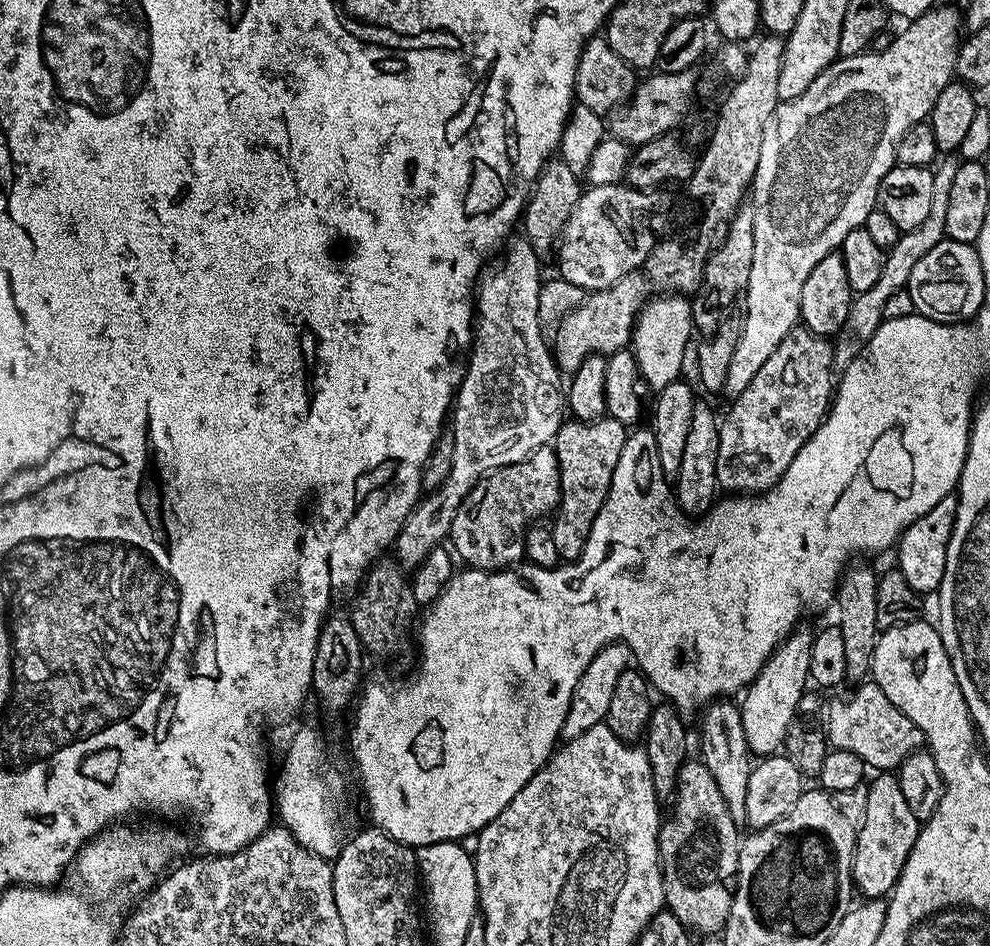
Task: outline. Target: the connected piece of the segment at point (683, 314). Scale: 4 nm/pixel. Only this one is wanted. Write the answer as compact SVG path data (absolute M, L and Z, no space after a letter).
M664 294L645 304L636 317L630 347L636 354L640 379L646 382L649 389L659 390L681 379L680 371L684 368L684 355L688 352L688 339L691 336L694 336L692 305L683 295Z

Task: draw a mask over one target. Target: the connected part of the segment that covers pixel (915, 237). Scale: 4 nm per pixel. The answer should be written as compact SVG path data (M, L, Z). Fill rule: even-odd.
M948 154L935 165L932 173L934 195L922 226L909 232L900 233L898 242L894 247L887 249L882 274L878 278L878 282L874 282L874 286L870 286L870 290L859 293L853 299L850 314L846 314L846 322L836 333L832 344L832 363L837 369L842 370L850 362L854 362L854 358L858 358L858 354L870 342L870 338L874 338L874 330L878 330L878 326L884 320L886 298L890 298L890 294L907 289L910 270L914 270L914 266L918 266L918 258L930 254L930 250L934 250L934 246L938 246L938 242L946 239L944 231L946 230L946 209L950 199L950 186L954 183L954 174L958 174L960 163L961 161L955 155Z

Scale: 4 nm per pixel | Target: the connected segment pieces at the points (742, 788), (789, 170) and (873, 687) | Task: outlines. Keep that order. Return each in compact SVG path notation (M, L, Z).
M717 698L703 709L704 717L700 720L700 752L699 759L703 760L706 770L710 770L714 783L722 793L722 798L726 801L726 810L730 810L730 818L734 818L737 826L747 825L746 818L746 793L750 790L750 774L754 767L753 753L748 751L746 742L746 730L742 730L742 714L735 703L731 704L731 699Z
M937 6L931 8L929 12L923 12L917 20L911 21L904 27L908 28L902 29L897 36L893 35L889 39L886 50L881 52L867 50L860 52L857 56L837 58L830 67L822 70L822 74L818 74L818 78L814 78L814 82L810 82L810 86L806 86L806 94L798 94L798 98L793 100L780 101L774 114L770 114L770 122L766 122L766 130L762 133L762 150L758 150L758 170L754 174L750 189L750 203L754 210L754 262L750 266L750 282L746 293L748 309L742 313L744 322L742 338L738 338L734 359L730 362L730 374L726 374L724 392L727 395L730 394L729 397L740 396L742 390L746 390L746 386L750 386L750 381L753 380L754 374L758 374L758 369L766 363L766 358L770 358L770 354L774 354L774 350L778 350L778 342L782 342L782 338L786 338L786 334L790 334L790 330L797 327L800 318L802 286L806 283L810 270L814 270L814 266L818 266L818 262L822 262L822 258L826 258L826 254L837 251L846 238L846 234L850 234L850 230L863 228L866 218L871 214L873 208L877 207L881 178L891 168L897 167L896 147L898 142L902 142L906 130L910 130L915 124L925 123L931 117L934 102L938 102L938 94L942 94L942 90L946 90L946 86L953 83L956 52L962 43L961 9Z
M864 682L853 696L848 696L845 700L836 700L826 708L826 731L828 742L832 748L838 750L848 750L858 754L858 758L864 760L869 769L895 770L900 767L900 763L917 751L924 744L924 735L875 682Z

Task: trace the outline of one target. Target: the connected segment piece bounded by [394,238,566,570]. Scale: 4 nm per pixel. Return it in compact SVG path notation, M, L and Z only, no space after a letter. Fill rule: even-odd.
M523 238L509 239L503 252L499 259L483 269L474 293L472 347L464 369L464 381L460 383L460 390L450 412L450 435L454 438L454 459L450 474L446 482L438 486L438 490L421 495L396 536L394 556L405 570L419 566L422 558L430 554L430 550L441 547L442 542L451 537L458 506L462 506L466 494L470 494L476 484L502 466L522 462L534 450L551 445L560 425L566 420L566 388L562 380L560 384L562 373L556 366L556 357L549 341L548 344L544 341L546 332L538 318L538 294L542 283L541 257L536 255L530 242Z

